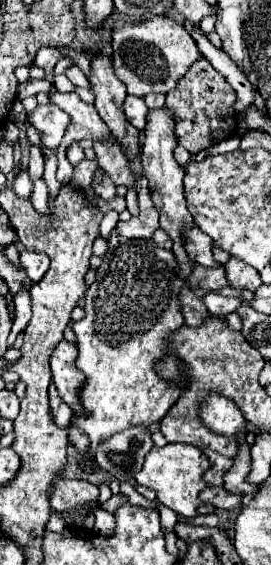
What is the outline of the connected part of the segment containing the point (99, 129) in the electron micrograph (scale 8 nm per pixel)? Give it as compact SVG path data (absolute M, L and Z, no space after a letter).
M51 87L47 95L53 105L61 107L71 117L65 137L63 137L63 143L61 143L63 147L69 147L73 141L81 141L81 139L93 139L93 141L111 139L111 141L115 141L109 135L101 117L97 115L97 109L93 105L81 101L77 93L61 93L55 87Z

